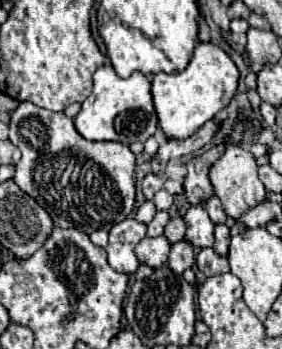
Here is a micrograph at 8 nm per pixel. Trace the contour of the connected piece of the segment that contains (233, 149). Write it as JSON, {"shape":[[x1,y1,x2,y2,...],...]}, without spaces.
{"shape":[[228,145,224,155,212,165,210,169,210,181,214,187,214,195,222,201,222,207,228,217,240,219,246,211,254,209,262,201,266,201,266,189,262,181,258,179,258,165,250,151,242,149,240,145]]}

